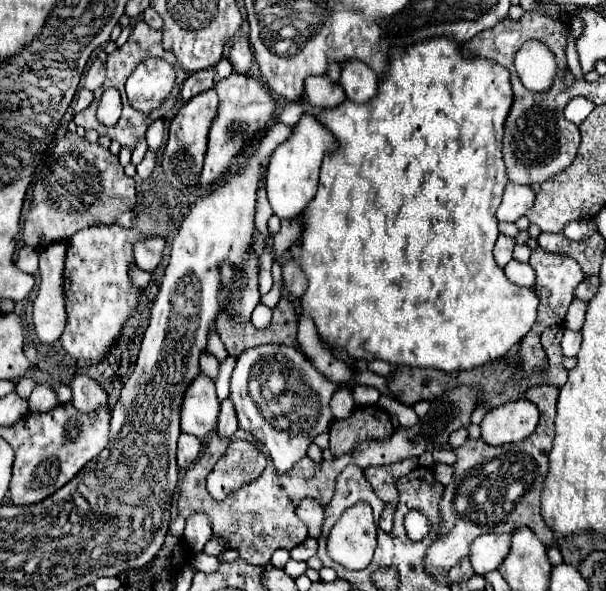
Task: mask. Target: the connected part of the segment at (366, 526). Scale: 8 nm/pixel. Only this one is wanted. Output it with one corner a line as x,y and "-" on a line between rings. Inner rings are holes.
367,503
347,509
331,531
329,555
347,569
365,569
375,551
375,523

